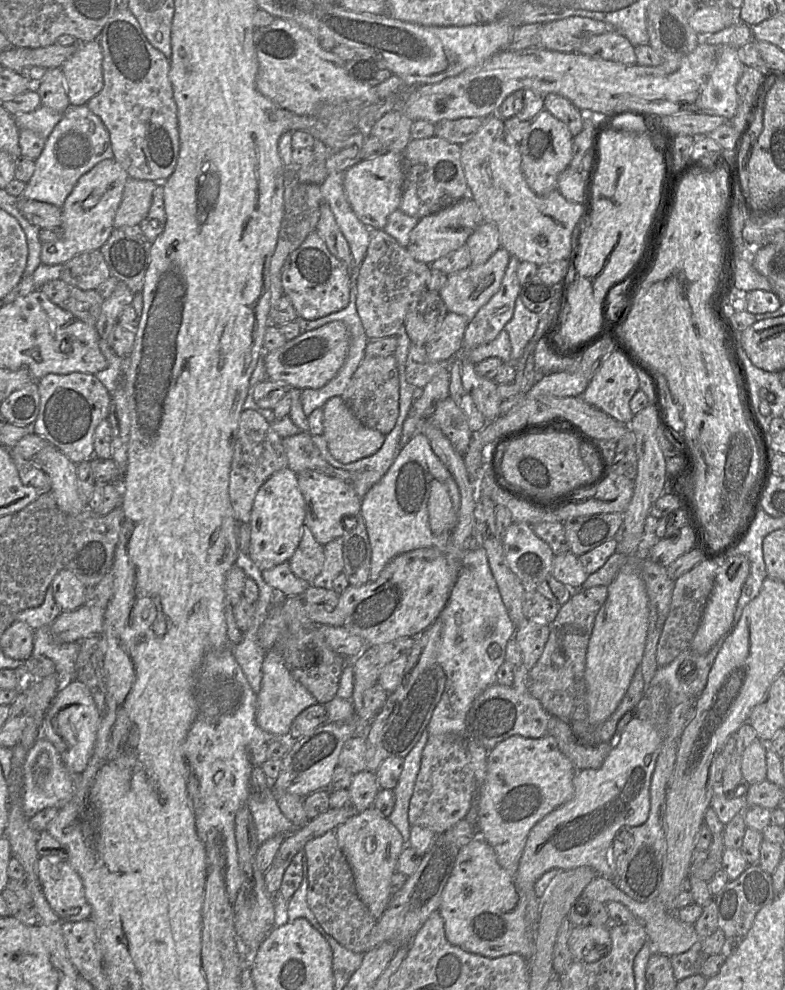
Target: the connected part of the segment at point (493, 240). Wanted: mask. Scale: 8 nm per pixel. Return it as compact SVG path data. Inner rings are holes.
M483 221L469 236L466 245L470 251L471 265L484 264L500 248L497 227L491 222Z

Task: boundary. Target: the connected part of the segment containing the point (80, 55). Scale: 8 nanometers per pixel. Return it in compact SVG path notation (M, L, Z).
M98 39L79 42L78 50L62 65L71 106L87 104L104 86L103 52Z

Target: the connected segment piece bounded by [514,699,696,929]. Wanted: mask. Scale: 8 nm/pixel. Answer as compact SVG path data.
M687 699L669 710L664 729L656 728L645 719L633 718L623 729L618 744L609 752L602 765L596 769L579 769L573 778L573 797L547 814L530 830L523 849L514 879L527 897L526 916L529 927L535 929L540 914L541 899L534 891L535 882L553 868L569 870L589 866L597 874L612 879L615 864L611 854L612 844L617 833L624 827L640 826L646 822L650 811L650 784L664 736L679 740L685 727L695 717L696 699Z

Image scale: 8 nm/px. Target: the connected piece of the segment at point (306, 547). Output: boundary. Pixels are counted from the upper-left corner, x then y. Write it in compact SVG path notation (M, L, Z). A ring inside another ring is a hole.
M304 525L300 543L289 560L290 570L298 578L311 584L321 573L324 562L323 546Z

